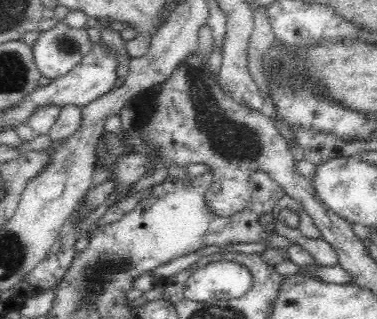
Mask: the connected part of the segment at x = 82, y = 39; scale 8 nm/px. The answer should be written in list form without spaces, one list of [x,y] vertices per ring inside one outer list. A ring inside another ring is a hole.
[[[63,21],[51,28],[40,33],[32,48],[41,75],[54,80],[67,75],[89,53],[93,43],[85,28],[72,29]]]

